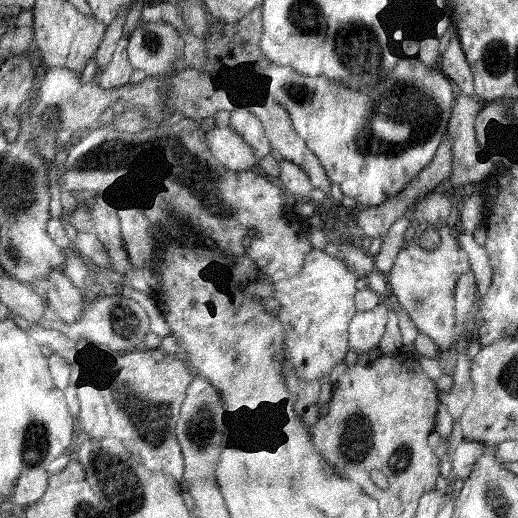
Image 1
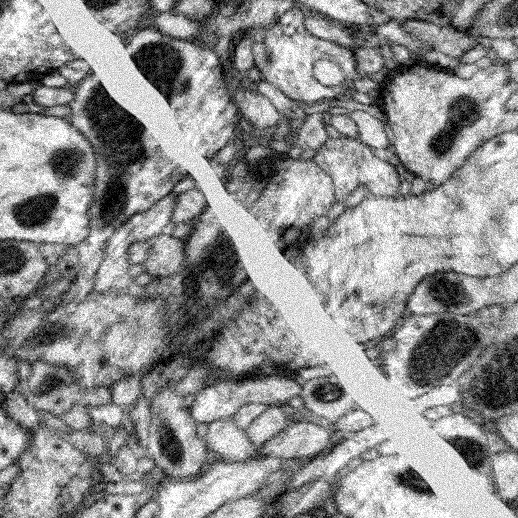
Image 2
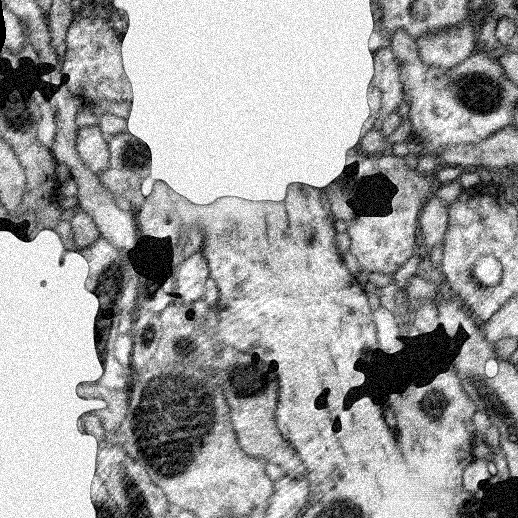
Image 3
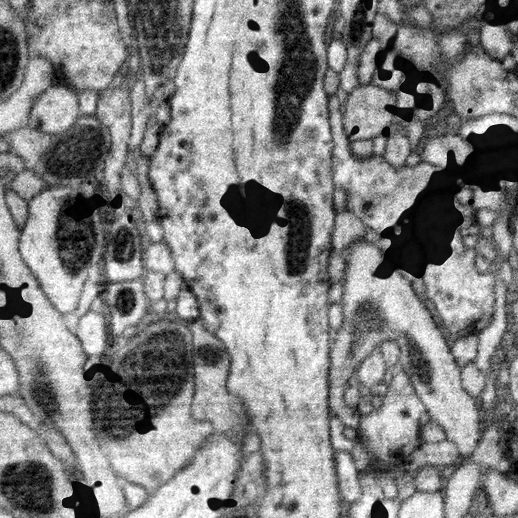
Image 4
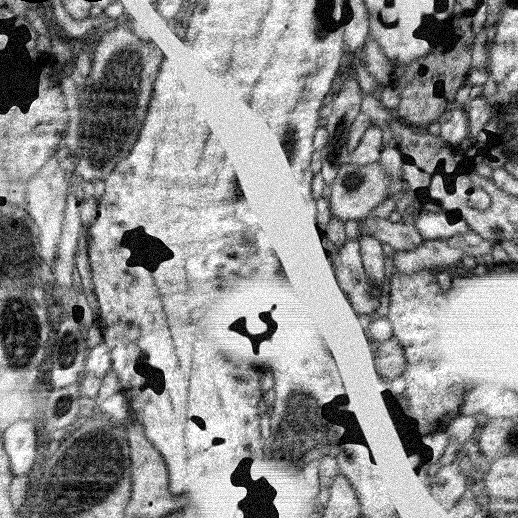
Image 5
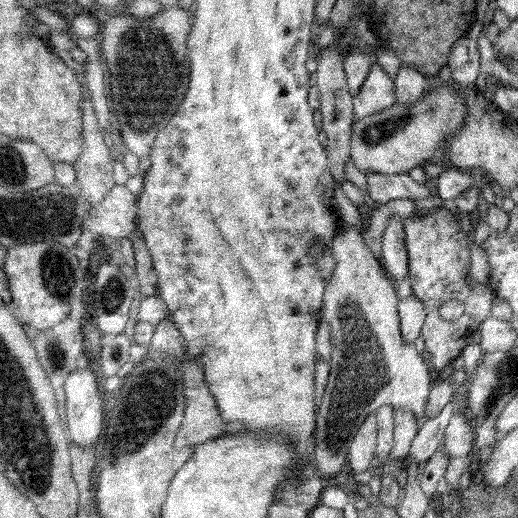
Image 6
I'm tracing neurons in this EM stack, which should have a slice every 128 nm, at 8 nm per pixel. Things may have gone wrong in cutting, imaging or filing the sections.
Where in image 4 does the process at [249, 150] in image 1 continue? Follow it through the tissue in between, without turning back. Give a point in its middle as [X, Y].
[371, 109]

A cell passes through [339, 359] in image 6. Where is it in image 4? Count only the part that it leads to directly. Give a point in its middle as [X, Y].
[380, 305]

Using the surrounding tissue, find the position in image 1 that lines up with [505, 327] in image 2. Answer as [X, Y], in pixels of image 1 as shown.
[156, 463]

